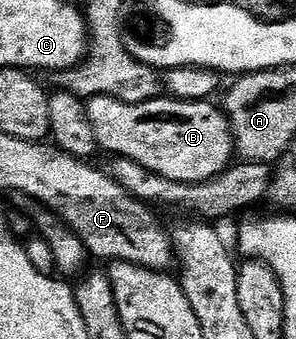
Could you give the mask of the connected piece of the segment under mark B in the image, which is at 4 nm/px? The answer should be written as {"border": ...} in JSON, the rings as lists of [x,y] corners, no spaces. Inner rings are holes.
{"border":[[[100,96],[86,102],[86,111],[99,147],[110,156],[131,158],[173,182],[207,182],[230,169],[236,158],[230,121],[214,104],[210,100],[180,104],[177,98],[159,96],[133,106]]]}

